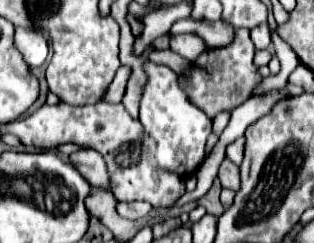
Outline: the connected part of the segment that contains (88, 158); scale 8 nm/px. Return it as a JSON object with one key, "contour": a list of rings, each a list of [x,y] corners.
{"contour":[[[78,149],[76,153],[70,155],[70,161],[74,163],[74,167],[78,167],[78,171],[92,183],[98,185],[102,189],[108,189],[108,173],[106,173],[106,165],[104,159],[100,157],[98,151],[94,149]]]}

